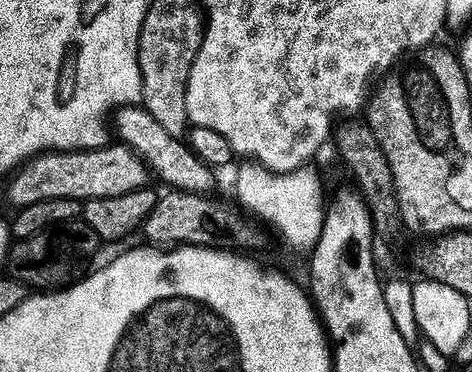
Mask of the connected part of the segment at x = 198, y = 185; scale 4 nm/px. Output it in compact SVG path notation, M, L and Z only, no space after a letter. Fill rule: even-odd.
M139 105L125 106L115 113L116 130L120 133L119 141L131 149L143 161L148 163L151 173L165 182L173 191L211 195L216 186L213 169L201 161L181 139L170 136L150 112ZM214 174L214 175L212 175Z

